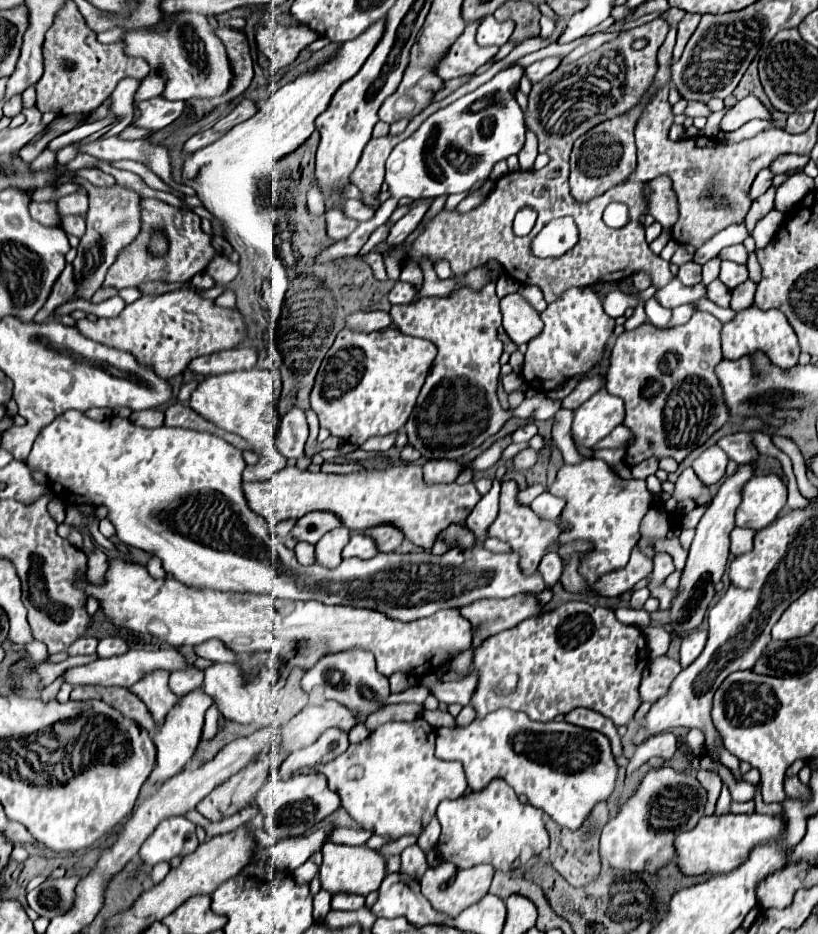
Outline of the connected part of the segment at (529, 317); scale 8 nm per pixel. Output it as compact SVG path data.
M506 295L500 301L502 307L502 327L508 333L508 337L516 343L516 347L520 347L522 343L528 343L530 339L538 337L542 333L542 319L538 315L538 311L526 303L526 299L522 295Z

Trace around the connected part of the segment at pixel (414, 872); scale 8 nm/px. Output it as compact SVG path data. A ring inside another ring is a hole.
M412 845L412 847L406 847L402 851L402 873L410 875L412 879L420 881L422 875L426 873L428 869L428 863L426 863L426 855L424 851L418 847L418 845Z

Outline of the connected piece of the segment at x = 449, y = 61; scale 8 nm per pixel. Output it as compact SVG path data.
M482 19L468 23L464 33L448 47L446 55L438 61L438 65L434 69L440 79L448 81L454 77L470 75L498 53L498 47L480 47L474 41L474 35L476 35L476 29L480 23L482 23Z

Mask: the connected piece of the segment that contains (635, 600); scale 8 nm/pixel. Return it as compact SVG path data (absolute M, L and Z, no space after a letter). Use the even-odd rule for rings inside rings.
M642 588L638 591L635 591L630 600L630 606L633 609L642 609L644 606L644 603L651 597L650 591L648 588Z

